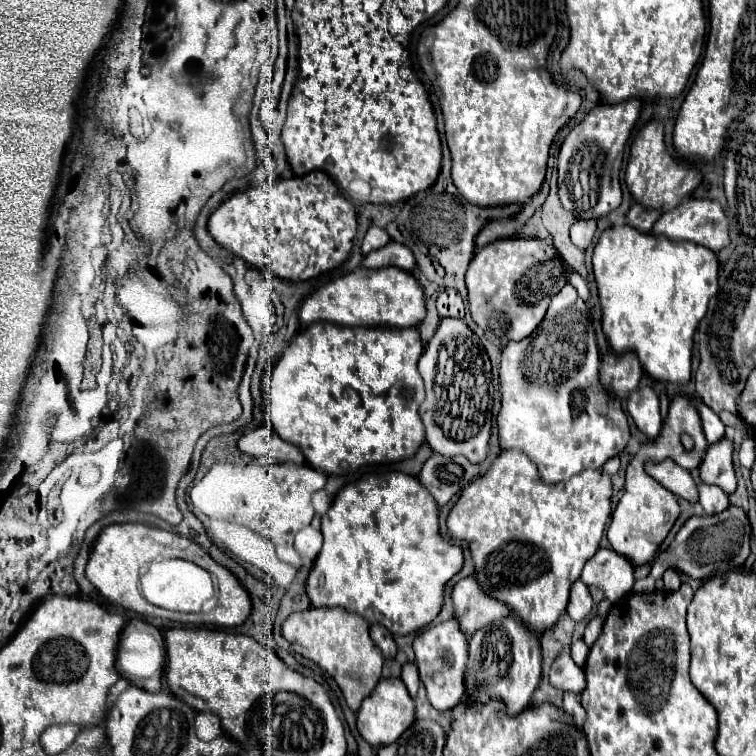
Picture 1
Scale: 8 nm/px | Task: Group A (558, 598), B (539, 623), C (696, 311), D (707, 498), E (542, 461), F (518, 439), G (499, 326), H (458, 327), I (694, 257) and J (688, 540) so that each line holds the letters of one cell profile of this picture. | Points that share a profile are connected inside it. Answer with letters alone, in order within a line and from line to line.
A B
C I
D
E F
G
H
J

